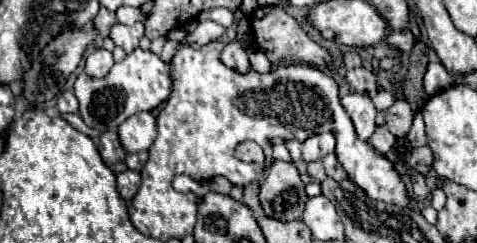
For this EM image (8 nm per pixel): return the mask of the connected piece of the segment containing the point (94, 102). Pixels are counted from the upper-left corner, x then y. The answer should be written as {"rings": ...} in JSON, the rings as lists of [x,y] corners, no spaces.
{"rings":[[[137,47],[123,61],[115,63],[111,75],[103,79],[91,79],[87,73],[81,73],[75,81],[75,97],[79,99],[79,115],[89,127],[97,127],[99,131],[117,129],[127,117],[139,111],[153,111],[159,103],[169,99],[171,79],[169,65],[163,63],[151,51],[143,51]]]}

